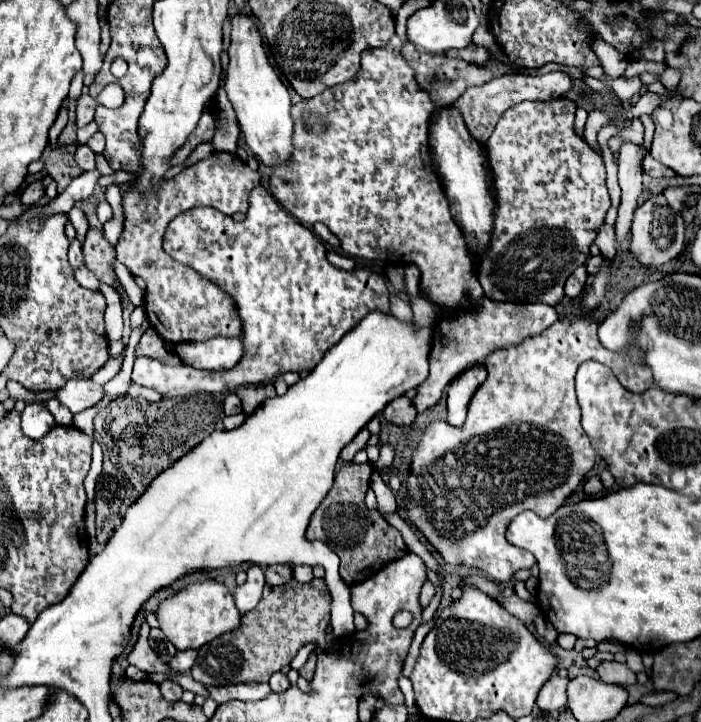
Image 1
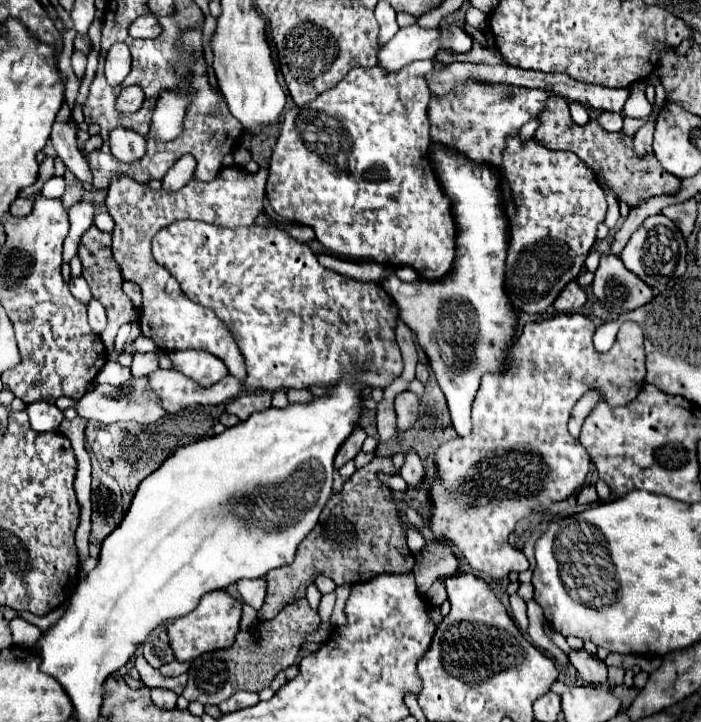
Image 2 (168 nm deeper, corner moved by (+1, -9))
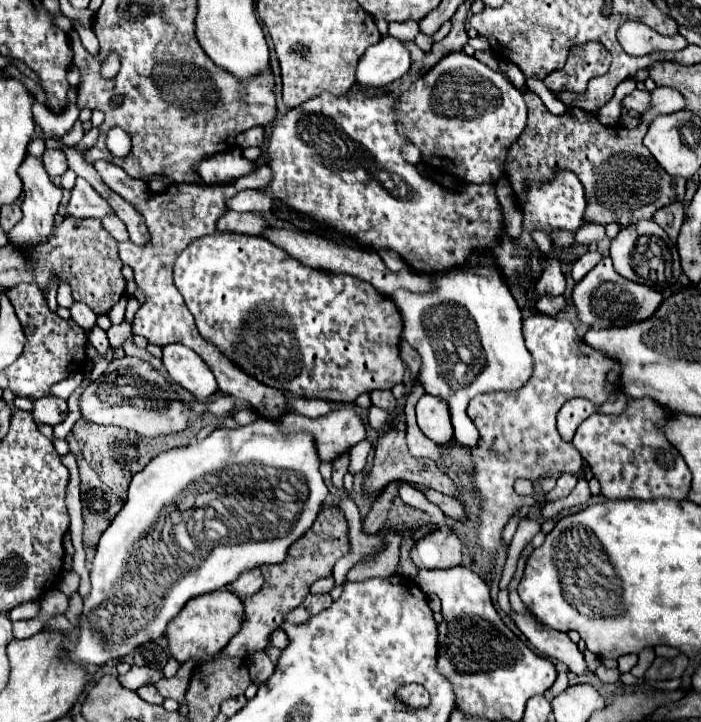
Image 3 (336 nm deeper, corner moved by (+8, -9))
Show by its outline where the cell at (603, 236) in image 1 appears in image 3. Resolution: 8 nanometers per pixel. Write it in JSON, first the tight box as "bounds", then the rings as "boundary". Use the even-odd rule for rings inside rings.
{"bounds":[572,257,662,329],"boundary":[[[604,257],[580,283],[576,283],[572,301],[578,309],[578,319],[582,323],[588,323],[600,329],[600,327],[612,327],[612,325],[630,325],[632,321],[648,319],[652,315],[652,309],[660,305],[662,293],[618,275],[616,269],[612,267],[612,259]]]}

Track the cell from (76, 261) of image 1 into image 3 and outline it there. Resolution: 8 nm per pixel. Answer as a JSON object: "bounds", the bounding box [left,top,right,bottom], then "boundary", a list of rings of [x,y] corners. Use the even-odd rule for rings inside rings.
{"bounds":[70,301,96,333],"boundary":[[[74,301],[74,303],[70,305],[70,313],[72,313],[72,319],[86,329],[86,333],[88,333],[88,329],[92,329],[92,325],[96,325],[96,315],[94,315],[92,309],[88,309],[88,305],[84,305],[84,303]]]}

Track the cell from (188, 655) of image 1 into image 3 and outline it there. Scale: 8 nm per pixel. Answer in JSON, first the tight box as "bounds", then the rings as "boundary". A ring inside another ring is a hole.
{"bounds":[118,665,162,691],"boundary":[[[132,665],[132,669],[126,675],[118,675],[118,681],[122,687],[136,691],[146,683],[156,683],[158,679],[162,679],[162,671],[160,669],[152,669],[152,667],[138,667]]]}

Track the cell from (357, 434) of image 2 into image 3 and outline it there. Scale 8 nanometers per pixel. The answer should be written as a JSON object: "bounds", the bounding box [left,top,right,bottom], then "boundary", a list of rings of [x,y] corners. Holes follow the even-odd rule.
{"bounds":[282,409,366,461],"boundary":[[[338,409],[318,419],[286,413],[282,425],[286,433],[312,431],[322,461],[334,461],[366,437],[366,429],[352,409]]]}

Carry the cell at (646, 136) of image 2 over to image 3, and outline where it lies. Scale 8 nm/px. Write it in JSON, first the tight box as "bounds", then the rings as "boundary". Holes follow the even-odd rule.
{"bounds":[642,87,684,123],"boundary":[[[656,87],[650,97],[650,107],[642,115],[642,123],[652,123],[658,115],[668,115],[684,109],[684,97],[676,93],[676,89]]]}

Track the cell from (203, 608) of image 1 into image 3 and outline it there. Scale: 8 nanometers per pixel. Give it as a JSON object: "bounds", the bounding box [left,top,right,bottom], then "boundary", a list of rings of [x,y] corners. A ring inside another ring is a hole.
{"bounds":[166,591,244,663],"boundary":[[[212,591],[206,595],[198,595],[184,605],[182,613],[178,613],[176,619],[168,623],[168,629],[166,629],[168,649],[178,663],[184,663],[188,659],[214,657],[238,633],[242,619],[244,619],[244,607],[238,595],[230,591]]]}

